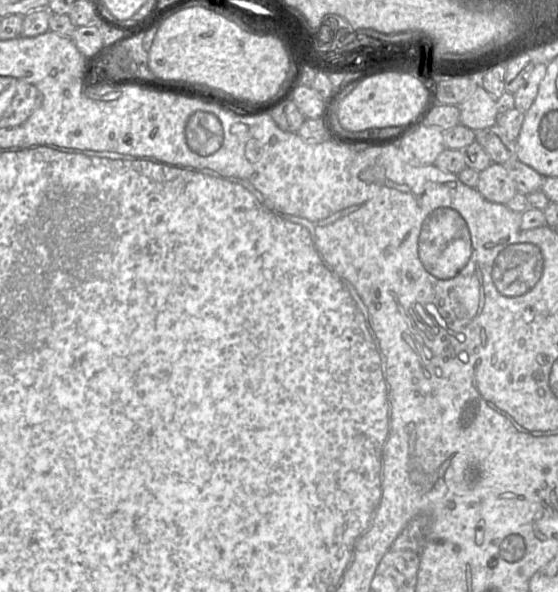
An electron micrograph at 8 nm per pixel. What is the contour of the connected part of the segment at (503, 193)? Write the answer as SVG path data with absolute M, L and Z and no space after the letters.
M491 163L480 171L476 189L490 202L507 204L518 192L505 165Z

